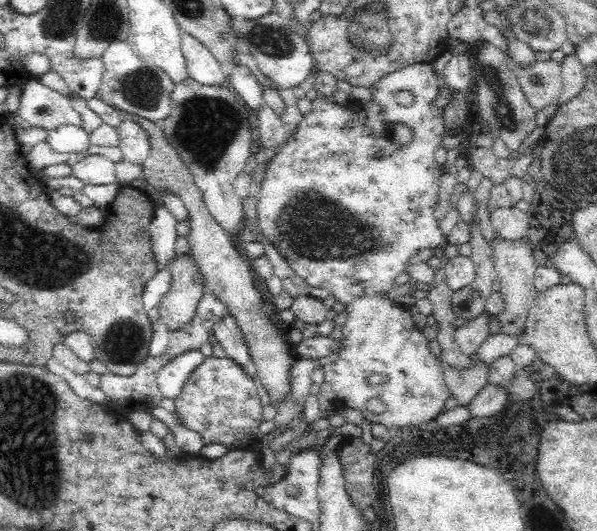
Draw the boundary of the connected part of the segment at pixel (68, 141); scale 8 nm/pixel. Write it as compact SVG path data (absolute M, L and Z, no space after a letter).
M63 125L50 130L45 139L59 153L86 153L92 145L90 135L79 127Z

